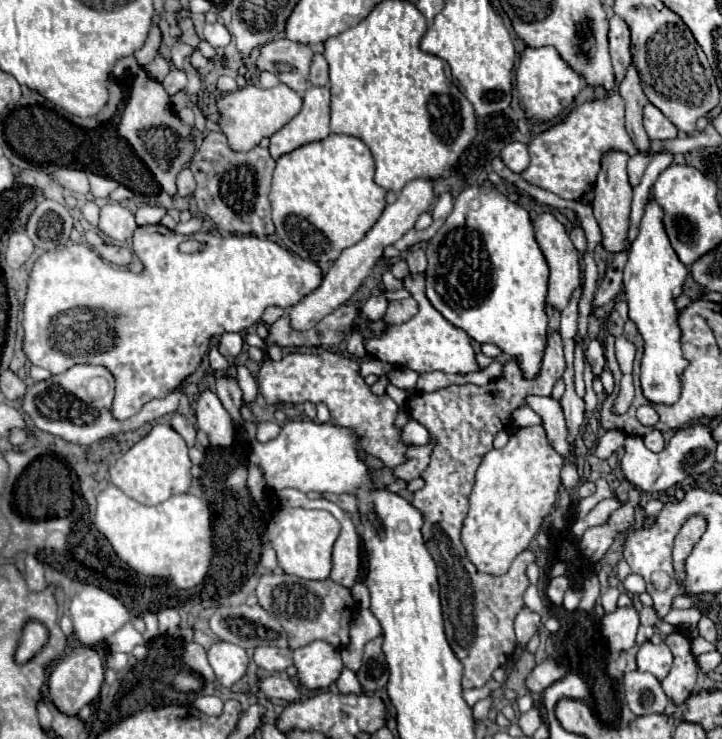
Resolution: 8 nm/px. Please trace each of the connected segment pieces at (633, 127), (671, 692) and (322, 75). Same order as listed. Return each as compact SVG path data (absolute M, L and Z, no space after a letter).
M630 64L630 68L626 70L626 76L620 82L618 92L626 104L626 130L632 136L634 144L644 152L650 144L650 138L642 126L642 110L644 110L648 98L642 92L638 70L634 68L634 64Z
M670 634L666 636L666 644L674 654L674 664L670 674L662 680L662 690L674 704L682 704L696 684L698 664L690 654L690 638L686 634Z
M316 54L316 56L314 56L308 82L310 82L312 86L326 86L326 84L328 84L328 62L324 60L322 54Z

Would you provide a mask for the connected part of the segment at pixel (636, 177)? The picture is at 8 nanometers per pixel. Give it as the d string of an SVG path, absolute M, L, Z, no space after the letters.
M644 154L632 156L632 158L628 160L628 176L630 176L630 184L632 184L632 186L638 186L640 178L642 178L646 166L648 166L648 162L650 162L650 156L644 156Z

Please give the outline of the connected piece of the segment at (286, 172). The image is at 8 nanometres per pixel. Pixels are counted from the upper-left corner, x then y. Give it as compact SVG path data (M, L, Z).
M330 134L326 140L306 144L276 160L270 204L282 244L304 260L326 264L374 226L386 206L386 190L374 182L374 160L368 146L354 136Z

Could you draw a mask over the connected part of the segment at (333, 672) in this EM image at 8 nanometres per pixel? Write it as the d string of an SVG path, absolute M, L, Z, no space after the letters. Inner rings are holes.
M320 640L294 650L294 666L298 682L308 690L328 688L344 668L340 652Z

